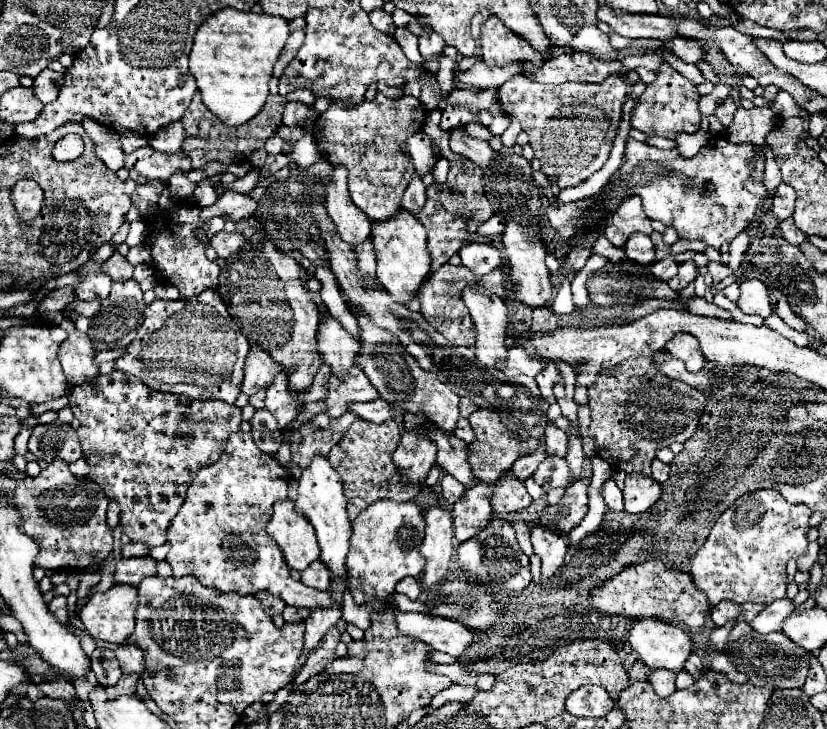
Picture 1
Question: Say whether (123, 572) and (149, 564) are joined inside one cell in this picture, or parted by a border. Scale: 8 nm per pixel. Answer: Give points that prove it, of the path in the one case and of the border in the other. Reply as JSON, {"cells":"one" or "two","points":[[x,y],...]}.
{"cells":"one","points":[[135,564]]}

